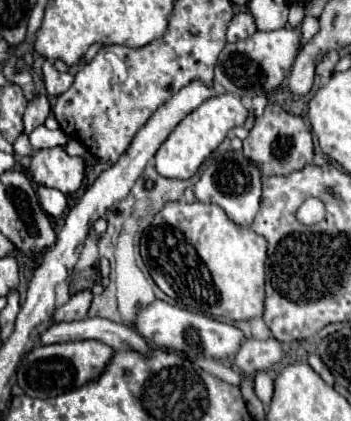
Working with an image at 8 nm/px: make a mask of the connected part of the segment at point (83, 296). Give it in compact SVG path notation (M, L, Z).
M81 290L69 298L67 304L57 308L55 320L83 320L87 318L87 310L91 306L93 292L91 290Z

